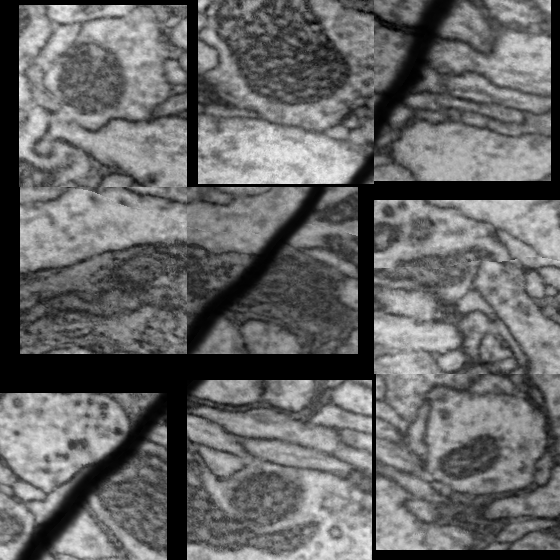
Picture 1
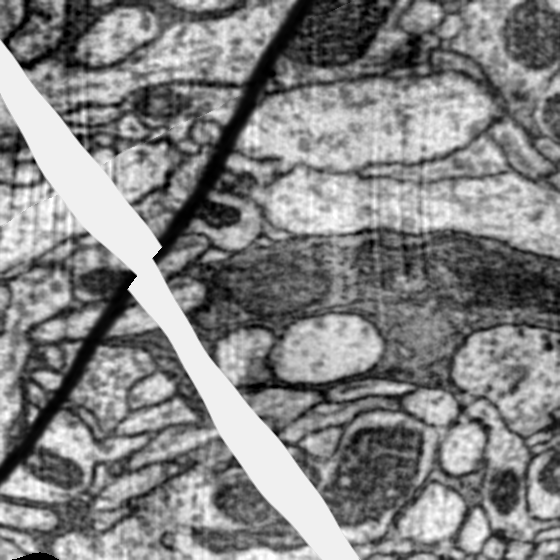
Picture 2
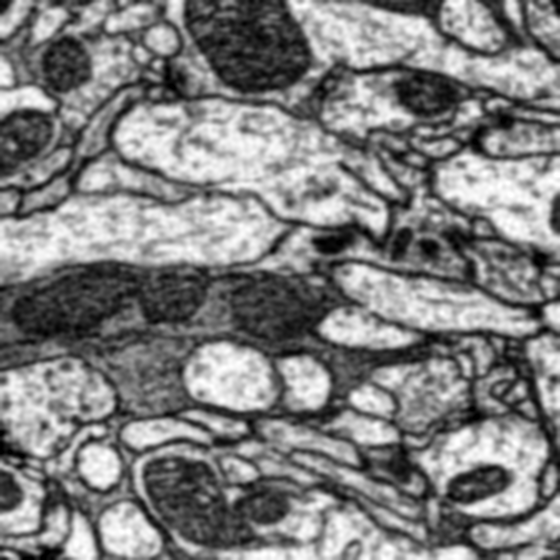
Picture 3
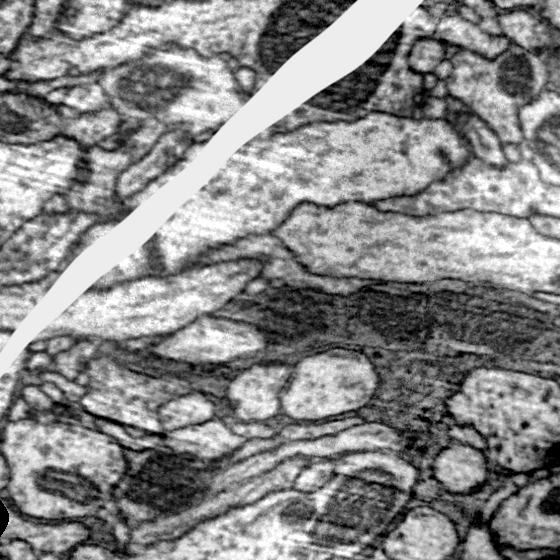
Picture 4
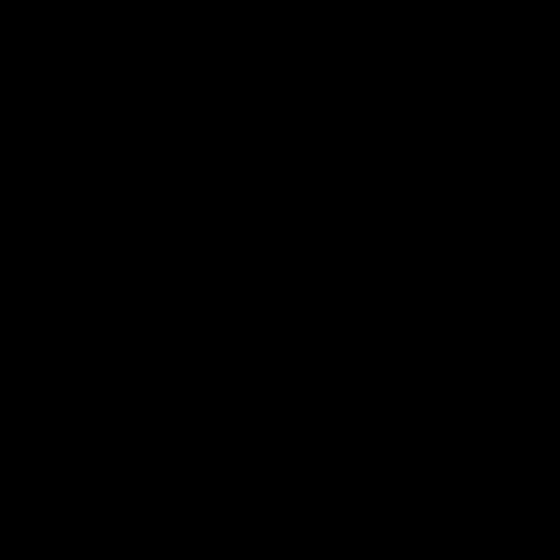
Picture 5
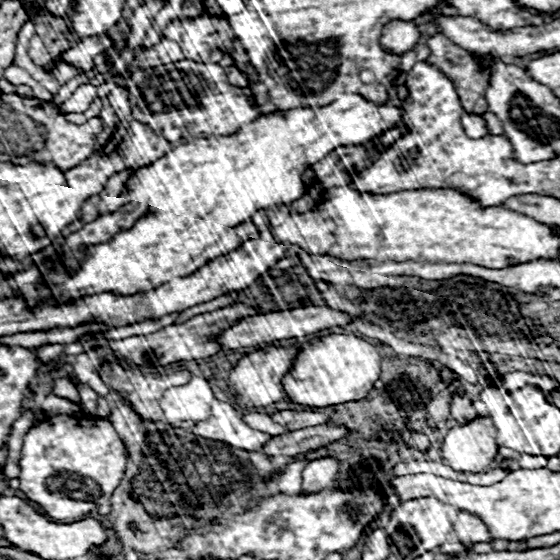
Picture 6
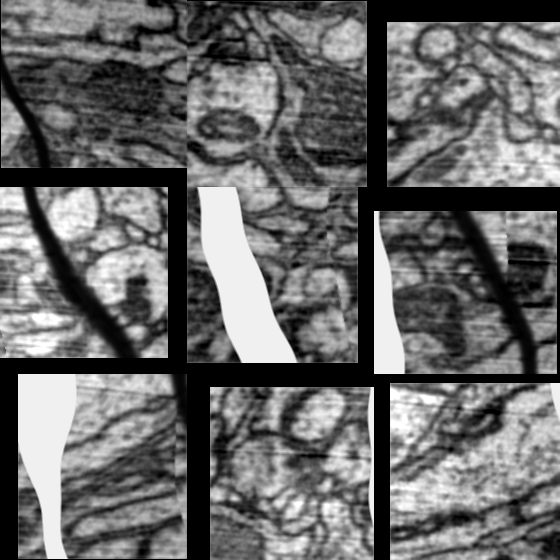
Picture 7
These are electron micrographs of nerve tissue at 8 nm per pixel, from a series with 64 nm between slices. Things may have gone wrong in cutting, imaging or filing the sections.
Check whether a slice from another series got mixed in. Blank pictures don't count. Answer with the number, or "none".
none

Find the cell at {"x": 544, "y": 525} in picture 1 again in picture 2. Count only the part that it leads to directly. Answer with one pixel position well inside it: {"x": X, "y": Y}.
{"x": 27, "y": 544}

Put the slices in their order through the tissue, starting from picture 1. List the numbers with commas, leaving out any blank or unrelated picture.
1, 2, 3, 4, 6, 7

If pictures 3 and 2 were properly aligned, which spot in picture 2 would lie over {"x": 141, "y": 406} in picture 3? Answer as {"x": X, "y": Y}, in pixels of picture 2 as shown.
{"x": 429, "y": 375}

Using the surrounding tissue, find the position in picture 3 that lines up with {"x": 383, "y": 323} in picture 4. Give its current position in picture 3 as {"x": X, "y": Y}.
{"x": 175, "y": 312}

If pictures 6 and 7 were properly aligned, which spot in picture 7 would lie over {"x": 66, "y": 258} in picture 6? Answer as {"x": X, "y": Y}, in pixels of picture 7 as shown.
{"x": 424, "y": 471}

